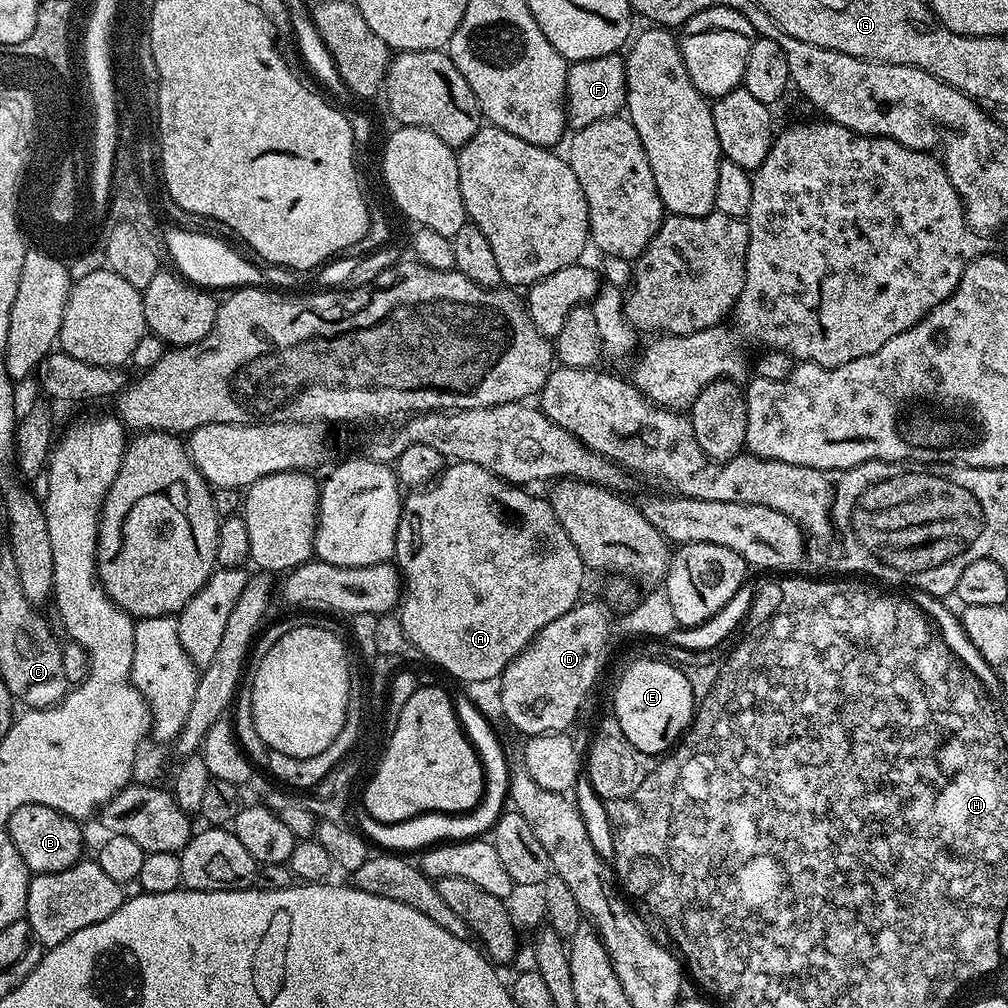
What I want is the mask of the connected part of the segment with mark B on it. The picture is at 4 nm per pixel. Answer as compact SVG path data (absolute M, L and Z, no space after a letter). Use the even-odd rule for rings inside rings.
M41 804L18 806L18 810L10 814L6 825L8 837L14 846L18 846L18 854L22 854L22 862L26 862L32 874L61 872L77 864L85 855L84 836L80 828L81 825L66 814Z

